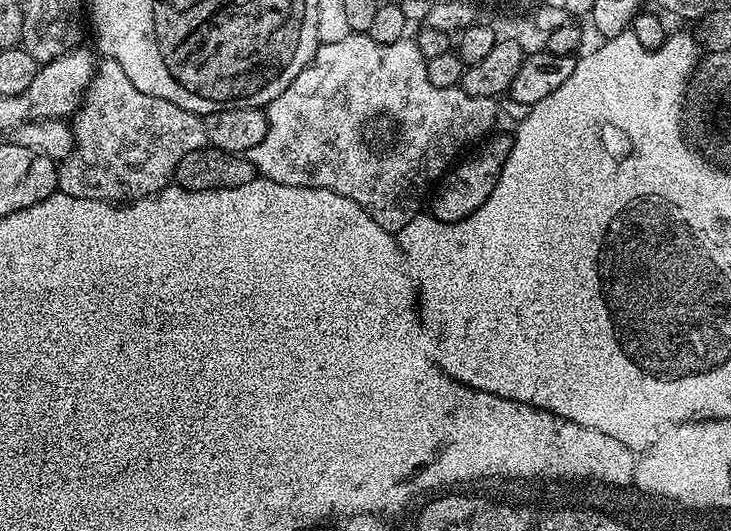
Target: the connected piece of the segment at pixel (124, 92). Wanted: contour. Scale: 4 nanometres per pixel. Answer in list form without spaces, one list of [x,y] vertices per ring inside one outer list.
[[[107,58],[99,61],[71,117],[70,125],[76,144],[71,154],[59,161],[56,186],[59,191],[74,198],[131,202],[153,196],[173,183],[178,162],[182,162],[182,158],[186,158],[190,150],[198,150],[208,144],[201,117],[190,110],[182,110],[182,106],[174,106],[174,102],[166,102],[166,98],[154,98],[150,94],[142,94],[142,90],[138,90],[138,86],[134,86],[134,82],[126,78],[126,70],[122,70],[122,66],[118,66],[116,60]]]

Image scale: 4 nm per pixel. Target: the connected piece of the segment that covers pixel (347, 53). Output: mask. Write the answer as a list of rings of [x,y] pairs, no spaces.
[[[353,34],[342,38],[342,42],[321,44],[316,49],[312,61],[300,71],[298,78],[294,78],[294,82],[290,82],[290,86],[286,86],[286,90],[282,90],[282,94],[278,94],[278,98],[274,98],[267,104],[268,129],[266,136],[262,142],[246,153],[248,160],[256,167],[257,173],[263,179],[273,180],[282,186],[334,190],[334,194],[342,194],[346,198],[358,202],[358,206],[362,206],[376,219],[378,226],[382,226],[393,234],[400,233],[402,226],[406,226],[406,222],[410,222],[410,218],[414,218],[421,211],[420,203],[423,200],[425,203],[430,186],[435,185],[440,177],[456,163],[461,153],[479,145],[495,129],[492,127],[496,124],[496,118],[498,119],[498,104],[495,99],[471,97],[470,94],[464,93],[459,86],[454,88],[433,86],[430,78],[426,78],[427,65],[428,62],[424,59],[422,50],[418,50],[416,41],[412,38],[405,38],[393,44],[383,44],[374,42],[374,38],[370,38],[367,34]]]

